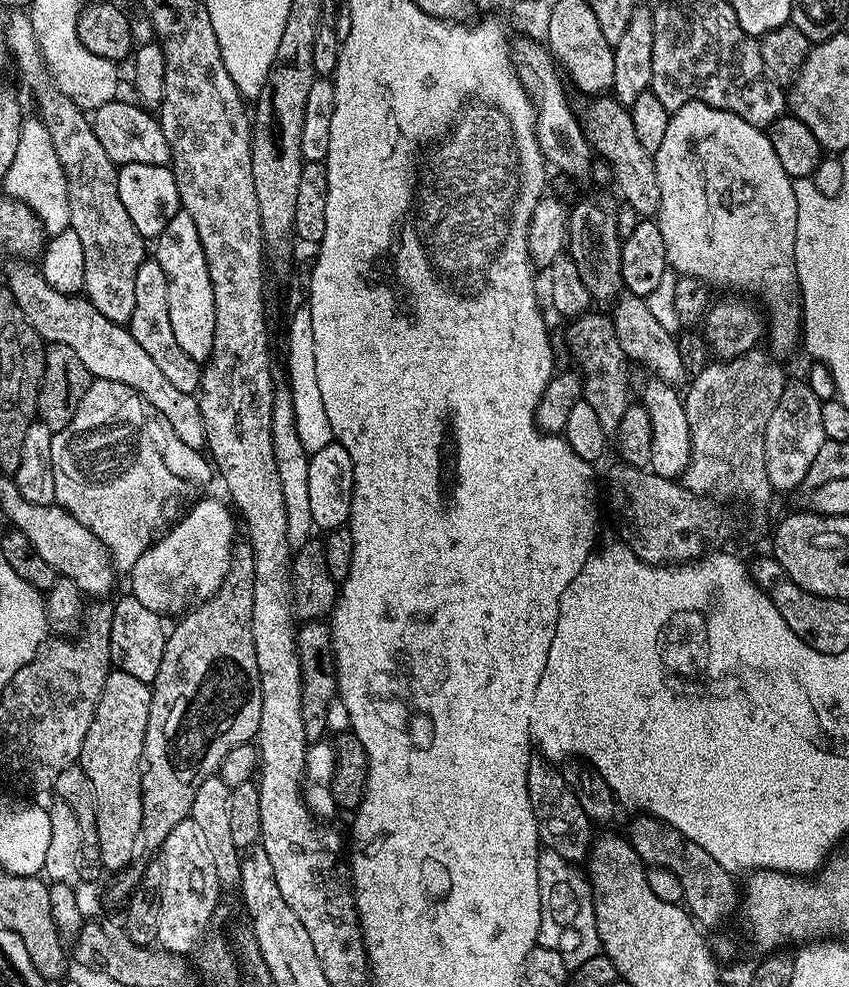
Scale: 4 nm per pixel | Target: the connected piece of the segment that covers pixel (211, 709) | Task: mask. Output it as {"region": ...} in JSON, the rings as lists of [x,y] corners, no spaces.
{"region":[[[240,543],[232,549],[222,586],[205,604],[181,615],[176,629],[167,633],[162,666],[150,686],[150,722],[140,766],[143,847],[163,849],[170,830],[191,817],[198,786],[219,773],[222,758],[234,746],[253,743],[260,730],[262,686],[252,637],[254,554],[251,544]]]}

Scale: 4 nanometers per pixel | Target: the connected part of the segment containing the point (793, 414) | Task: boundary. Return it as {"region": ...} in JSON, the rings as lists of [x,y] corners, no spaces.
{"region":[[[803,379],[785,383],[782,398],[778,398],[778,406],[774,406],[774,414],[770,414],[770,422],[766,422],[766,478],[777,493],[790,492],[803,485],[806,474],[822,450],[826,437],[822,430],[822,401]]]}

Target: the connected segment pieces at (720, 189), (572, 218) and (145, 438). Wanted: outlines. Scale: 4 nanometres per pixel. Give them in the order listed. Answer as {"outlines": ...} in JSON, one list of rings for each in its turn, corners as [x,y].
{"outlines":[[[[691,100],[669,115],[666,135],[662,137],[662,146],[658,146],[654,159],[658,170],[658,186],[662,186],[658,223],[662,230],[662,242],[666,242],[669,265],[679,275],[696,276],[713,289],[728,288],[724,290],[732,294],[747,294],[749,297],[755,298],[766,313],[766,336],[767,339],[772,339],[773,346],[771,345],[771,347],[777,353],[788,352],[795,344],[797,347],[802,340],[800,283],[796,277],[796,263],[794,262],[794,238],[798,230],[798,202],[794,198],[793,177],[788,176],[786,170],[782,170],[782,162],[778,162],[778,154],[774,154],[771,135],[763,128],[755,128],[744,118],[740,118],[738,114],[727,112],[726,109],[716,109],[702,101]]],[[[592,190],[589,196],[581,198],[580,202],[571,207],[568,222],[568,254],[575,262],[579,272],[581,287],[590,290],[595,301],[613,301],[623,287],[621,278],[621,246],[618,234],[617,197],[611,196],[608,190]]],[[[93,379],[89,383],[86,394],[82,394],[82,402],[78,402],[78,410],[74,410],[74,418],[70,418],[70,426],[52,434],[50,458],[54,466],[56,503],[70,514],[74,514],[74,518],[78,518],[78,522],[82,522],[82,526],[86,526],[86,530],[90,530],[100,539],[102,546],[106,546],[106,550],[110,554],[112,567],[120,574],[131,573],[138,558],[142,558],[144,551],[157,539],[158,533],[171,528],[181,516],[185,516],[189,508],[207,493],[204,491],[207,490],[212,476],[214,480],[213,465],[203,451],[186,446],[186,442],[182,442],[182,438],[178,438],[178,434],[174,434],[170,422],[166,422],[164,415],[158,410],[154,410],[154,406],[150,406],[150,402],[146,402],[146,398],[138,395],[133,388],[122,382],[110,382],[109,380]]]]}

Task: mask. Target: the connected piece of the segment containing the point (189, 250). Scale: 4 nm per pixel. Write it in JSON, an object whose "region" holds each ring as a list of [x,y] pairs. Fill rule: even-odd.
{"region":[[[183,210],[176,212],[174,218],[166,222],[166,230],[155,237],[154,244],[154,259],[166,274],[174,338],[178,338],[178,346],[182,346],[190,358],[199,362],[208,360],[214,346],[214,290],[210,286],[210,270],[206,266],[206,254],[198,238],[198,229],[194,227],[194,218]]]}

